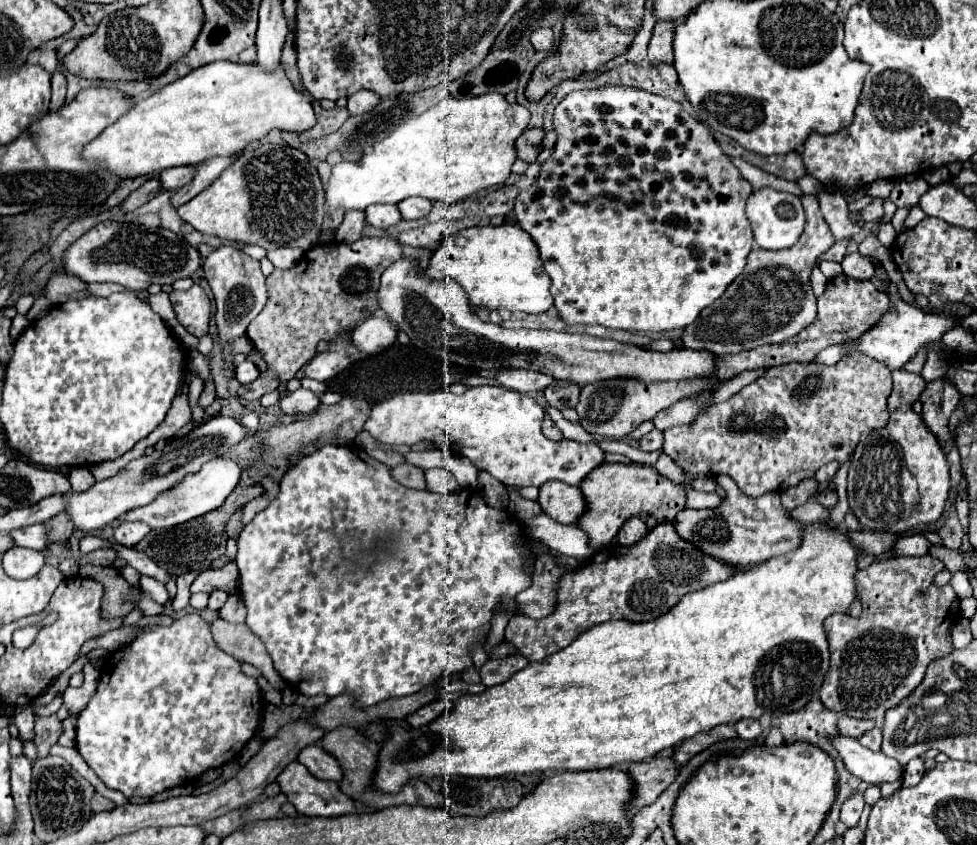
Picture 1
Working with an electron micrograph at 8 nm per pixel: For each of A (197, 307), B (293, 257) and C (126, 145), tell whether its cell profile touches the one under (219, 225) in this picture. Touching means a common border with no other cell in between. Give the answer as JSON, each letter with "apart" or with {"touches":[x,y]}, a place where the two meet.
{"A":"apart","B":{"touches":[287,246]},"C":{"touches":[247,146]}}

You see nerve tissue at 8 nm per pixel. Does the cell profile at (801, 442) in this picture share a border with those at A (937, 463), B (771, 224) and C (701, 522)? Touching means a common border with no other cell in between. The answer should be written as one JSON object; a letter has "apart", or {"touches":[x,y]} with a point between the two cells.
{"A":{"touches":[887,412]},"B":"apart","C":{"touches":[755,496]}}

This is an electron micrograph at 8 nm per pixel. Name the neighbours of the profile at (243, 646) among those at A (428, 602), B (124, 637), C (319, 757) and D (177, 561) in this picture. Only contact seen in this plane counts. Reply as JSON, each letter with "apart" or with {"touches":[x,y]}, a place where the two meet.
{"A":{"touches":[266,651]},"B":"apart","C":"apart","D":"apart"}

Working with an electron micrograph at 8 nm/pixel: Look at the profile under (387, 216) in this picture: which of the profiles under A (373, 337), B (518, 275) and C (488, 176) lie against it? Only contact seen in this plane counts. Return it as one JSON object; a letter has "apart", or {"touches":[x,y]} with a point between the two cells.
{"A":"apart","B":"apart","C":{"touches":[380,203]}}

